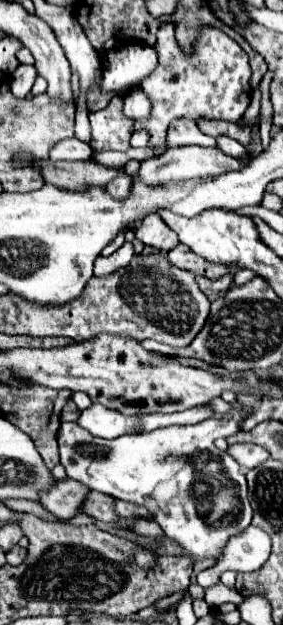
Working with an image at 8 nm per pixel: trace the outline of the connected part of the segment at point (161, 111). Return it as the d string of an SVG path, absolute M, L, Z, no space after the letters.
M162 22L156 34L156 46L158 52L158 70L150 74L150 78L144 78L140 82L140 88L150 96L152 100L152 112L150 118L142 122L134 122L134 130L146 128L150 132L148 146L164 146L164 136L168 130L168 124L174 118L186 116L192 120L198 118L214 118L214 120L228 120L238 122L242 114L246 112L252 90L248 86L250 80L250 66L246 52L234 42L228 34L224 34L216 26L202 26L200 34L194 42L194 52L186 54L176 36L176 24L174 22Z

